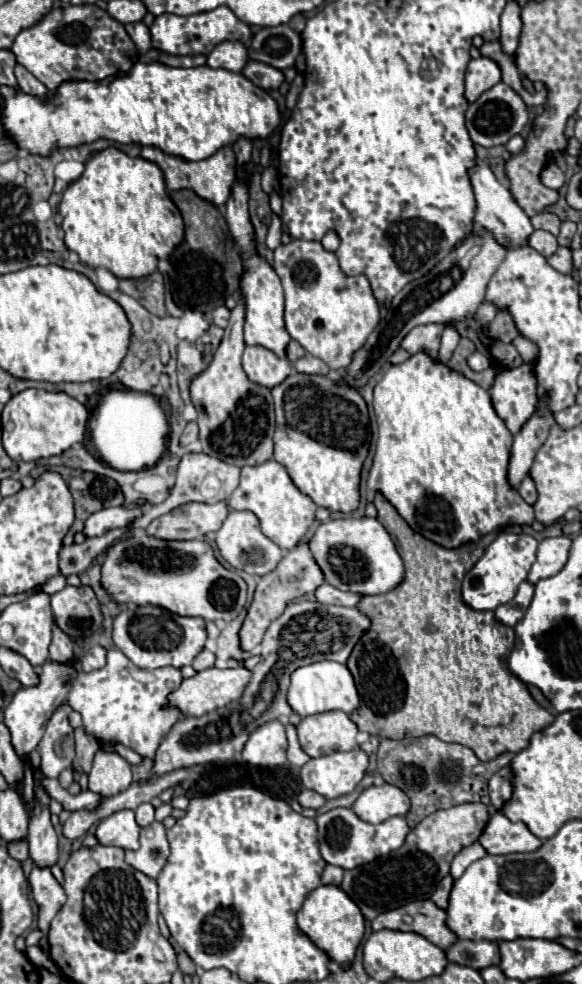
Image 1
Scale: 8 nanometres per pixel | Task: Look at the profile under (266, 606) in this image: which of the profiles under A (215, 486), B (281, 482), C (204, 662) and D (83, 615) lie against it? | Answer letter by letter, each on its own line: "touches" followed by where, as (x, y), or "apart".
A: apart
B: touches (296, 546)
C: apart
D: apart

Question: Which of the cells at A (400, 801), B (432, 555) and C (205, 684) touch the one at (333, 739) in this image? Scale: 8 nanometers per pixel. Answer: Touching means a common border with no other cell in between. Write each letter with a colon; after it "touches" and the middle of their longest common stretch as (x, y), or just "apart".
A: apart
B: touches (354, 722)
C: apart

